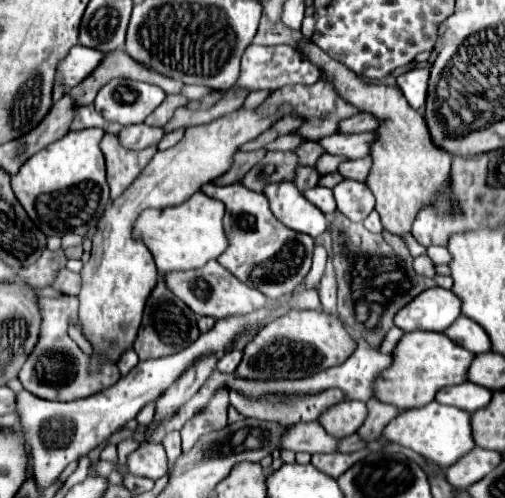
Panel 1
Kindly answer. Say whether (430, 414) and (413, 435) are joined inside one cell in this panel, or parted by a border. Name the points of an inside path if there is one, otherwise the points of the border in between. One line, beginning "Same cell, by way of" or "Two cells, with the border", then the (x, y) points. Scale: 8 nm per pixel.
Same cell, by way of (422, 426)

